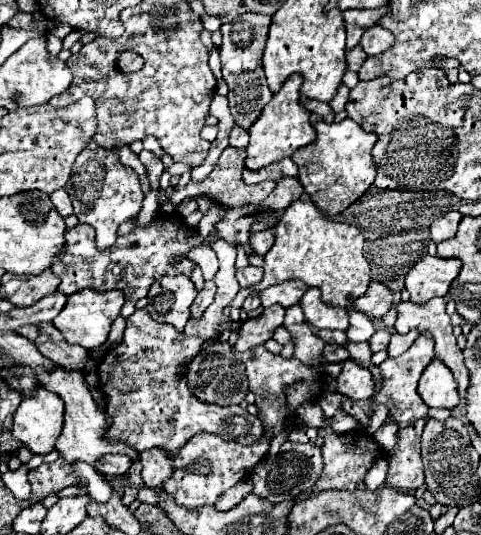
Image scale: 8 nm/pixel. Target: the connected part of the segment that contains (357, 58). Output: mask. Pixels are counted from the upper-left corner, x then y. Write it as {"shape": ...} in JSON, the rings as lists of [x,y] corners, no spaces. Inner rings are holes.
{"shape":[[[357,45],[357,47],[353,47],[353,49],[347,53],[347,67],[349,67],[351,71],[359,71],[365,59],[367,59],[365,51]]]}

